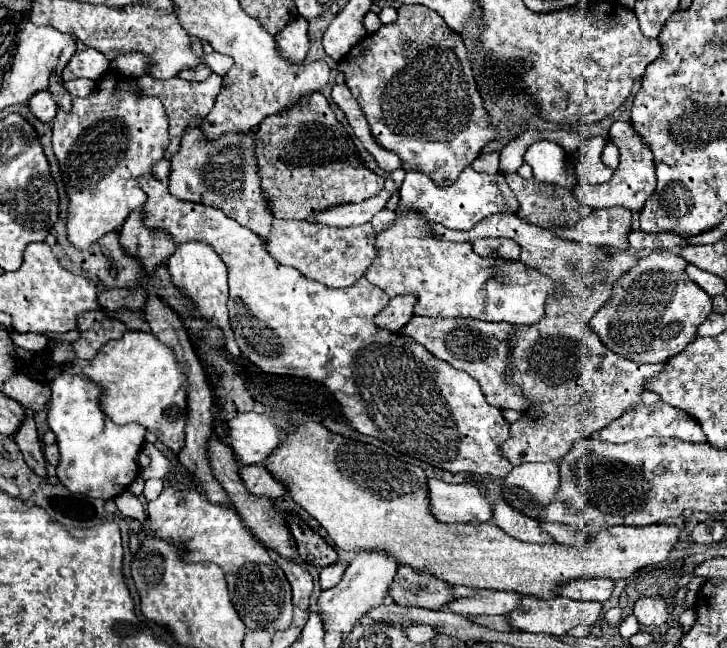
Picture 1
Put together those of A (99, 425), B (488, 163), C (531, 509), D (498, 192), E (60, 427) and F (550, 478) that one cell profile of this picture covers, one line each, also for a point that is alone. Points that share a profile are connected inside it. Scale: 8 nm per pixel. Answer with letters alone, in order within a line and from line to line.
A E
B
C F
D

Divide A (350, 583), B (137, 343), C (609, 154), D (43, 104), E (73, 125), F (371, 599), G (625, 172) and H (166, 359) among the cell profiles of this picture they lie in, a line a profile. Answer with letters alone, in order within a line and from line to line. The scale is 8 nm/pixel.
A F
B H
C
D
E
G

